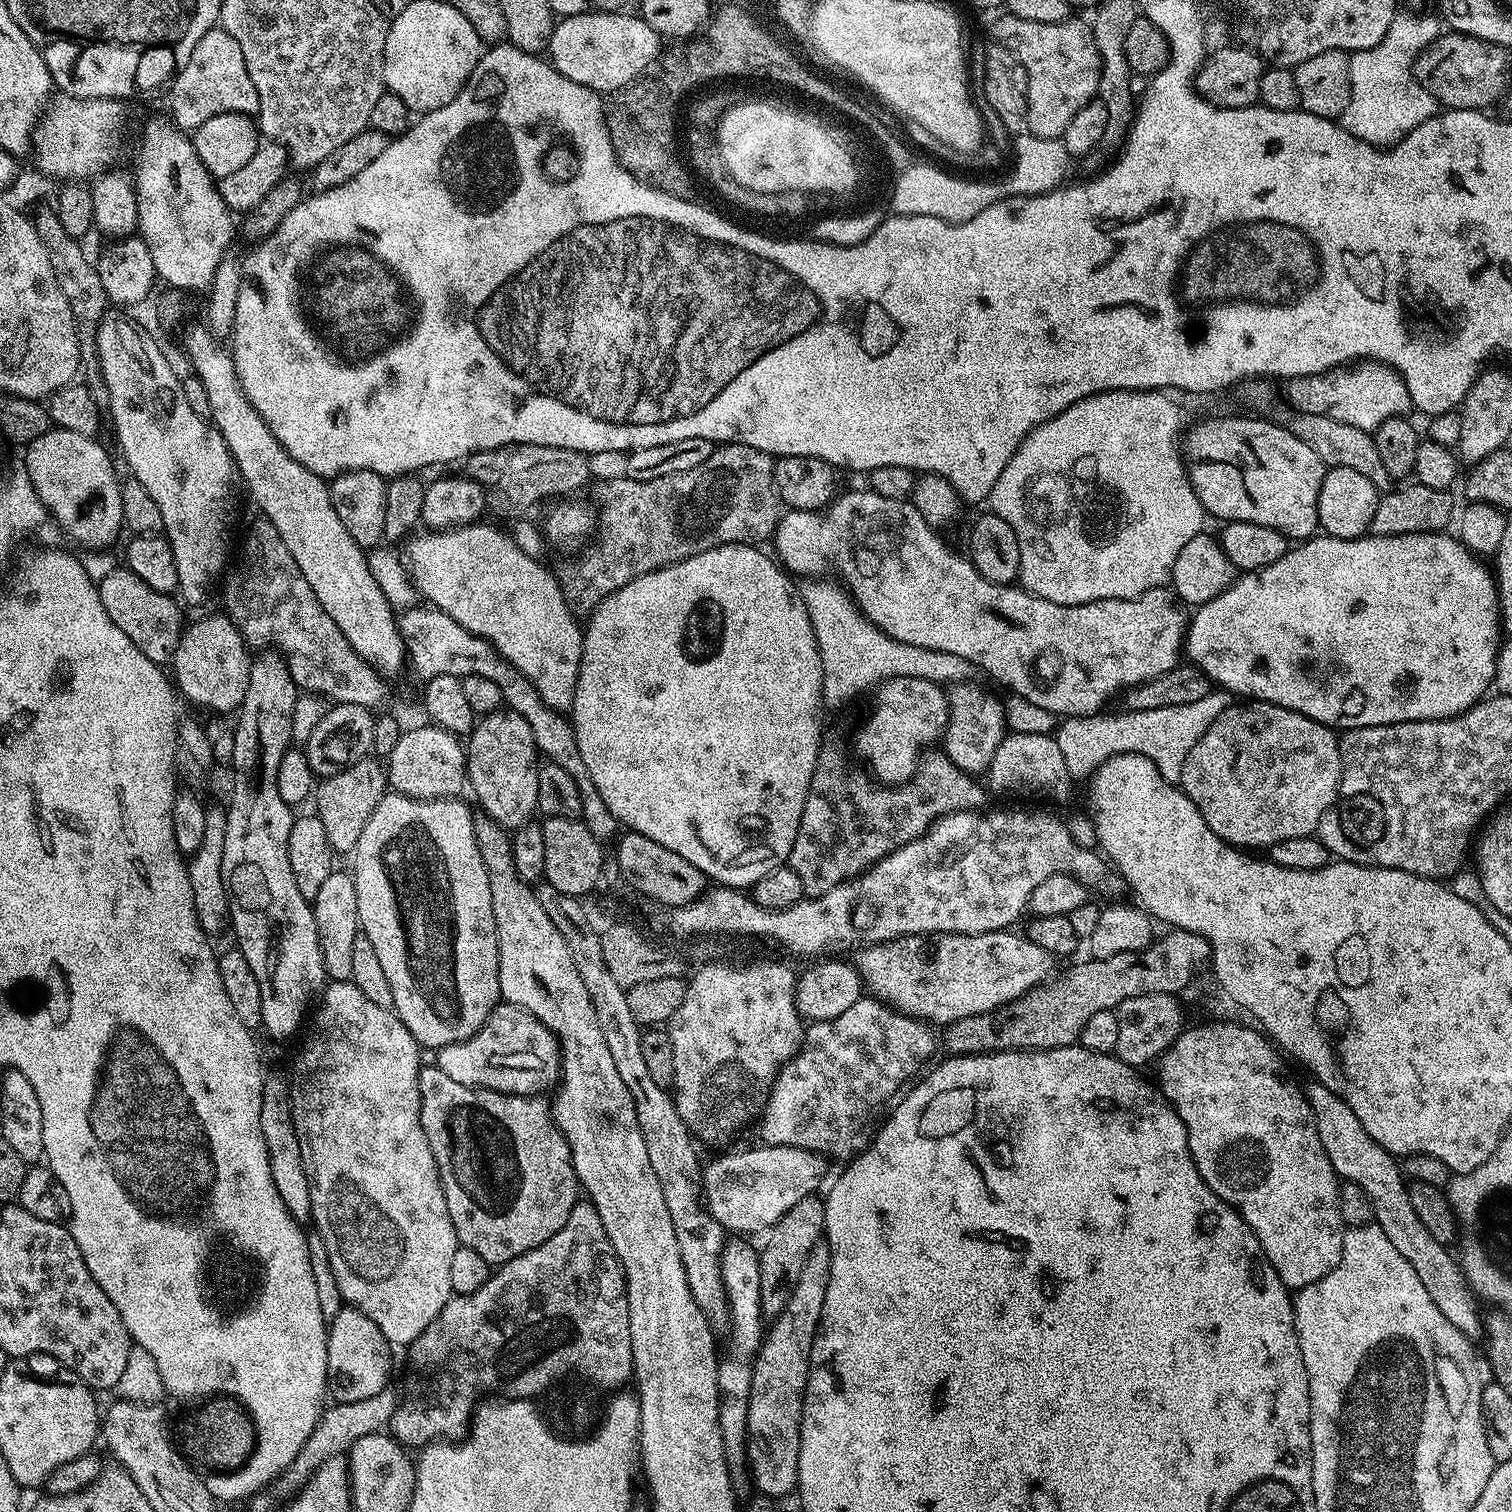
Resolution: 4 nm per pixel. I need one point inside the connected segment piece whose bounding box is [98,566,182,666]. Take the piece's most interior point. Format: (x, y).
(150, 618)

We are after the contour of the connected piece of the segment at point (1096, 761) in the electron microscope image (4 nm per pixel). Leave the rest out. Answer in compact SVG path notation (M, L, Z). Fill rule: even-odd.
M1224 689L1210 690L1206 697L1196 702L1186 703L1183 706L1159 707L1157 710L1144 711L1121 711L1122 714L1106 716L1104 712L1096 713L1095 716L1065 717L1055 729L1054 735L1058 742L1058 750L1062 753L1062 760L1066 764L1066 770L1071 779L1091 777L1093 771L1099 768L1109 758L1122 753L1132 753L1137 756L1146 757L1156 765L1159 773L1167 781L1179 783L1182 766L1185 765L1186 756L1194 748L1194 744L1202 738L1214 724L1214 719L1224 713L1228 708L1233 707L1234 697L1232 693Z

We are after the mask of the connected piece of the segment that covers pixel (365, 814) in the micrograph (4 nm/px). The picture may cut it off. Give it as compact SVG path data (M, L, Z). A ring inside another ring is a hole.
M376 758L354 761L348 767L343 767L332 775L323 777L315 785L314 814L322 822L322 827L326 829L326 838L330 838L333 853L355 853L358 838L362 838L362 830L366 830L366 822L370 822L370 814L374 814L378 802L385 796L388 787L385 765Z

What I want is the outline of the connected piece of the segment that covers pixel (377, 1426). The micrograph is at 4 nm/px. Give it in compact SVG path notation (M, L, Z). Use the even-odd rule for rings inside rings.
M386 1387L378 1394L374 1394L374 1398L366 1398L362 1402L329 1403L321 1411L320 1421L314 1426L310 1438L306 1438L294 1462L290 1462L287 1471L279 1477L278 1484L281 1484L288 1494L299 1492L322 1462L326 1462L332 1456L344 1456L358 1438L366 1438L366 1434L387 1429L388 1419L394 1414L398 1403L398 1396L392 1391L391 1387Z

